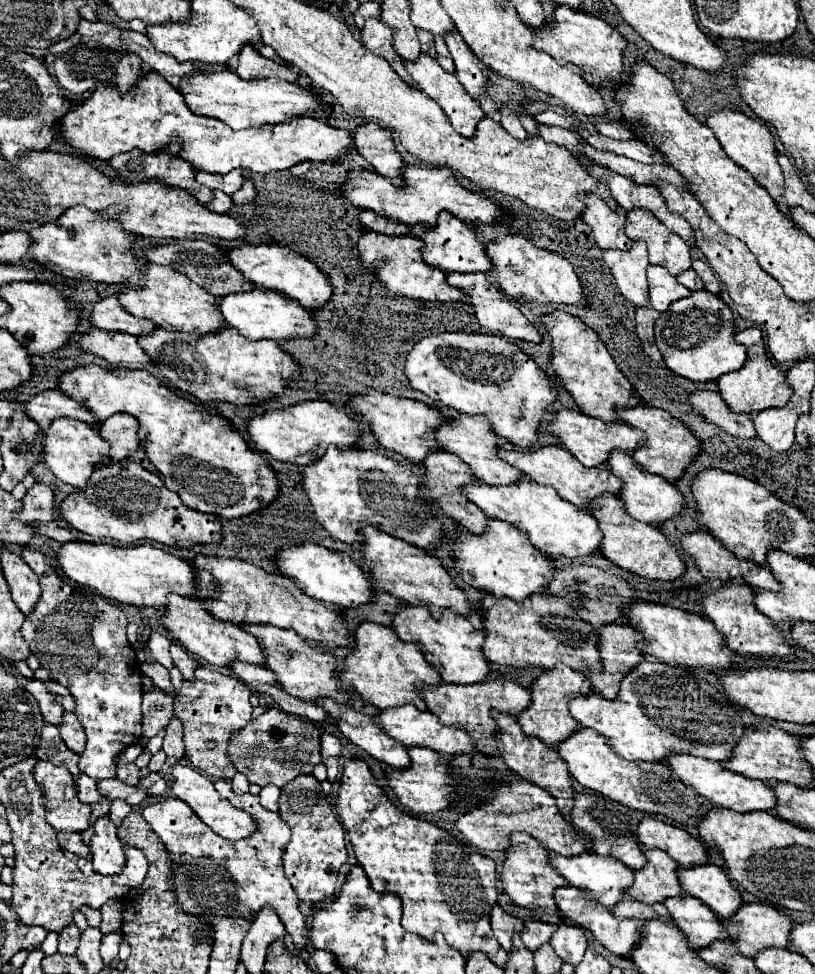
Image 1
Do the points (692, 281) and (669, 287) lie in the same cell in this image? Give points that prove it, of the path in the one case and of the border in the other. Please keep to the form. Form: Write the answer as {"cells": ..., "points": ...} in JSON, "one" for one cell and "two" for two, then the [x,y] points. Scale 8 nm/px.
{"cells":"two","points":[[676,277],[676,279],[682,285],[684,285],[686,289],[689,289],[691,292]]}

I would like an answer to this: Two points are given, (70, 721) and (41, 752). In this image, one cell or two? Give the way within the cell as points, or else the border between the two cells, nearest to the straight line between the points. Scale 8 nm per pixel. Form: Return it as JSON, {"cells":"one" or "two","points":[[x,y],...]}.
{"cells":"two","points":[[58,726],[59,736],[61,736],[61,738],[64,740],[65,746],[68,747],[69,750],[74,751],[74,753],[77,753],[79,756]]}

